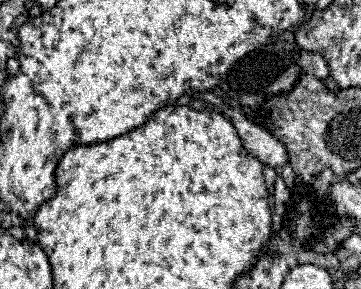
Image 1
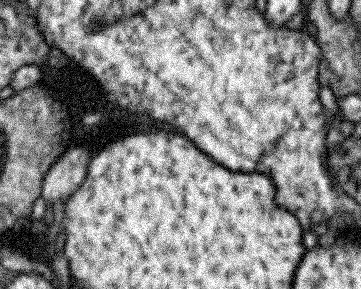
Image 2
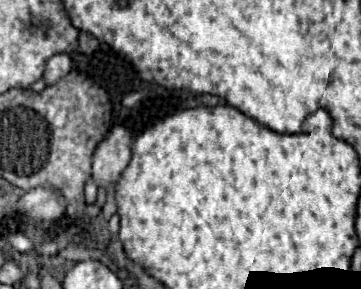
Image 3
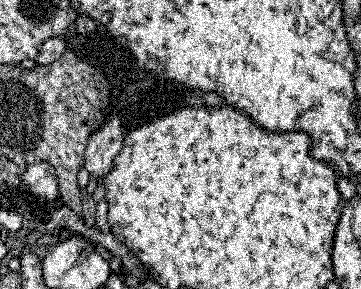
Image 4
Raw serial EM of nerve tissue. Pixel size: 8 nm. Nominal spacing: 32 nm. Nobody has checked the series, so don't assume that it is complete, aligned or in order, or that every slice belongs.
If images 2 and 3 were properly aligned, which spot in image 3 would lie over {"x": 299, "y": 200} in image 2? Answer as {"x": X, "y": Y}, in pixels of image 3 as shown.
{"x": 356, "y": 132}

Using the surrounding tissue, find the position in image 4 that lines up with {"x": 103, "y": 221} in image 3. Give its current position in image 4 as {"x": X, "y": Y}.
{"x": 92, "y": 204}

